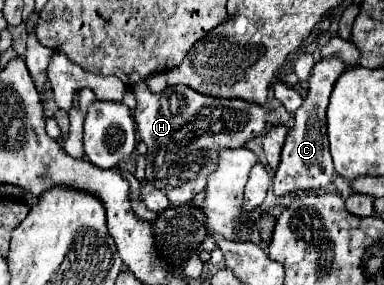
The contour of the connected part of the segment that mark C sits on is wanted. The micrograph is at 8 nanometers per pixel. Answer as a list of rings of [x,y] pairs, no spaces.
[[[326,56],[320,58],[314,68],[312,76],[308,80],[308,96],[304,98],[302,106],[296,110],[294,126],[288,132],[286,144],[282,148],[282,160],[274,176],[274,194],[284,196],[290,192],[298,190],[318,190],[324,188],[332,176],[334,176],[334,166],[332,166],[332,156],[328,150],[328,136],[326,136],[326,108],[330,102],[330,92],[338,80],[338,76],[348,70],[350,64],[346,64],[340,56]]]

